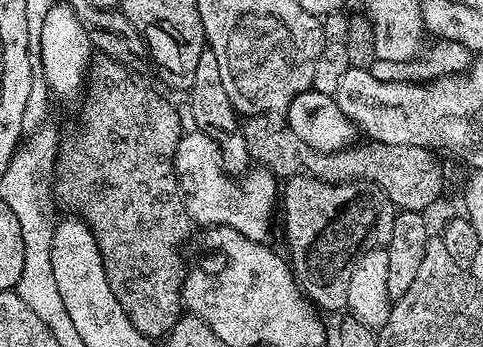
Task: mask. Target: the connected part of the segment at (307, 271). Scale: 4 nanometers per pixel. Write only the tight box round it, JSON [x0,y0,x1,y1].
[283,176,395,312]

